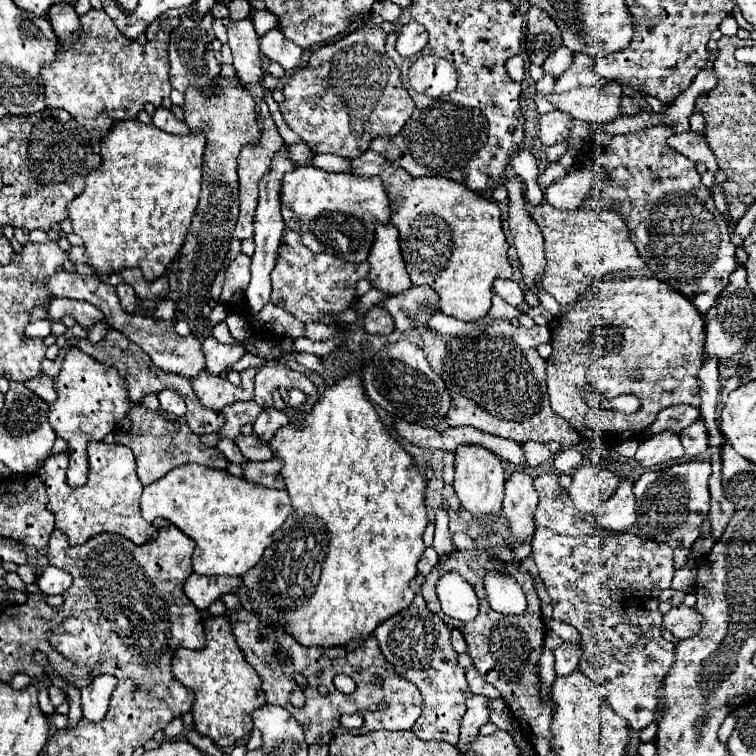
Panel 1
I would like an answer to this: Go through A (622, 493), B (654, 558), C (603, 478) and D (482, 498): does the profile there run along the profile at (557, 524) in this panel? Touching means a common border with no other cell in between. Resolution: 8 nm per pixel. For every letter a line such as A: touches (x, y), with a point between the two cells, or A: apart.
A: touches (596, 522)
B: touches (551, 530)
C: touches (574, 506)
D: apart

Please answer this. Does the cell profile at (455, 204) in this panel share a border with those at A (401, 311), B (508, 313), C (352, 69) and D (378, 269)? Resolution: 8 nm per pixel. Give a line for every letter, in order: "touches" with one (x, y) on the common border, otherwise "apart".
A: touches (434, 292)
B: touches (490, 306)
C: touches (360, 155)
D: touches (401, 253)

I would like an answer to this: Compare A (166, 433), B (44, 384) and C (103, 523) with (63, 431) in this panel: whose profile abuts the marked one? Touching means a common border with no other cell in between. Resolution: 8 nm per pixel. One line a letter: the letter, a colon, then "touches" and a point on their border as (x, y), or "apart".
A: touches (122, 417)
B: touches (55, 391)
C: touches (87, 466)

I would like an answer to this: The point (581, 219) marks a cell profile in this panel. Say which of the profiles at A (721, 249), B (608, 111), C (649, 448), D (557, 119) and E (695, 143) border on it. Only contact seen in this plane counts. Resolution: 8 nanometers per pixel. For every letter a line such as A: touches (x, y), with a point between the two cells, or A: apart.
A: touches (626, 226)
B: apart
C: apart
D: apart
E: apart

